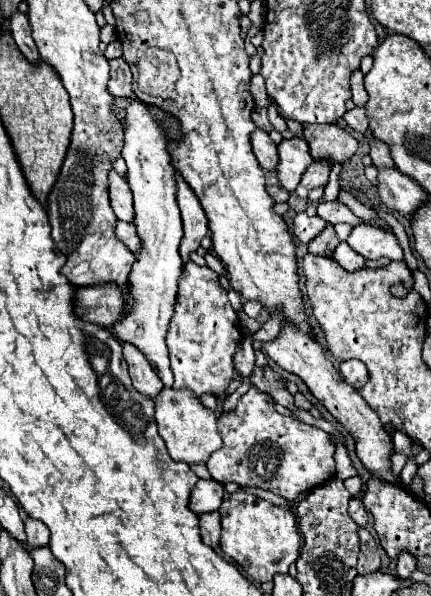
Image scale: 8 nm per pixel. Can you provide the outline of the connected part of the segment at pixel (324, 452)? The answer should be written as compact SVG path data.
M250 388L240 400L234 412L222 414L218 420L218 432L224 446L214 452L206 468L212 480L220 484L236 482L240 486L256 486L270 490L286 500L298 500L302 494L334 478L334 444L324 430L312 428L294 420L292 416L274 410L270 396Z

